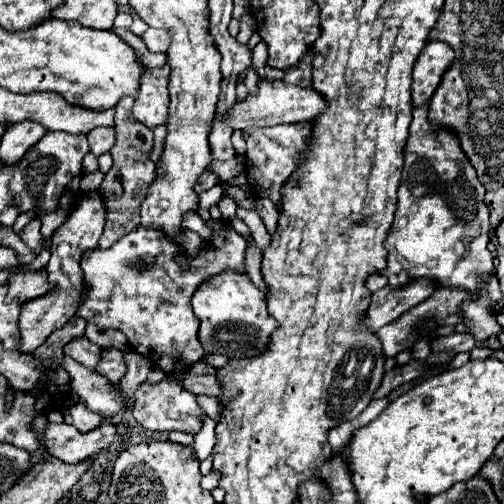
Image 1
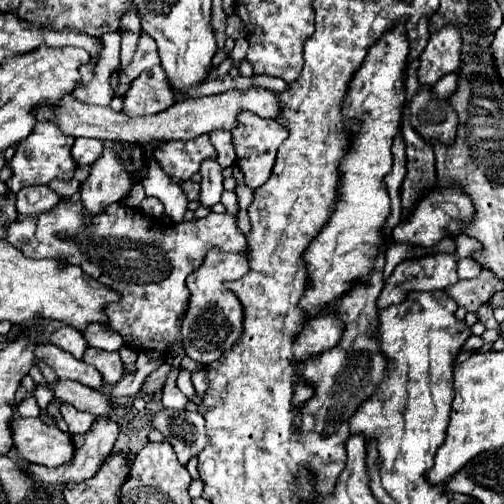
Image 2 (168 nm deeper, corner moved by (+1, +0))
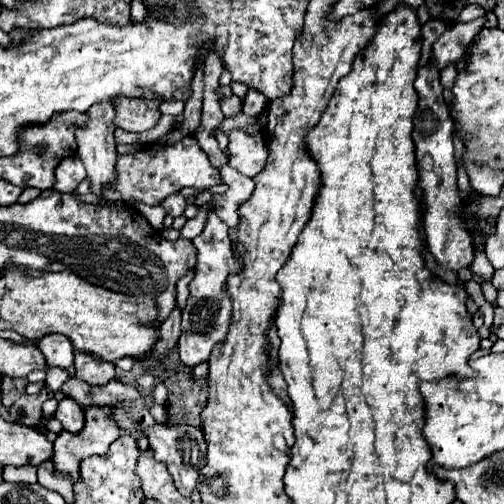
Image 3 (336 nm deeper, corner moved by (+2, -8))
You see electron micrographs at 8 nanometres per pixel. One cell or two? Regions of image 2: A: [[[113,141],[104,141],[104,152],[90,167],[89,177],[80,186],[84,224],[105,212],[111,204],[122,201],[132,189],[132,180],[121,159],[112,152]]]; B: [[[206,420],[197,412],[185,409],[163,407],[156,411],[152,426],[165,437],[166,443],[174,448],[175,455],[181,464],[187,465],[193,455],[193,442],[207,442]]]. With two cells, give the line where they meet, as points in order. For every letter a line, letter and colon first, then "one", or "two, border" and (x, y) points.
A: one
B: one

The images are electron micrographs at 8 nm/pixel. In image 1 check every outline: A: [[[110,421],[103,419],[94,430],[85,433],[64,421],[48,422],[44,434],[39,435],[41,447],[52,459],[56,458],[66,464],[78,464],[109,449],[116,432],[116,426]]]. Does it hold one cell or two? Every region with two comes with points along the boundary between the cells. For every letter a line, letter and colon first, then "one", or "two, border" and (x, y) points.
A: one

